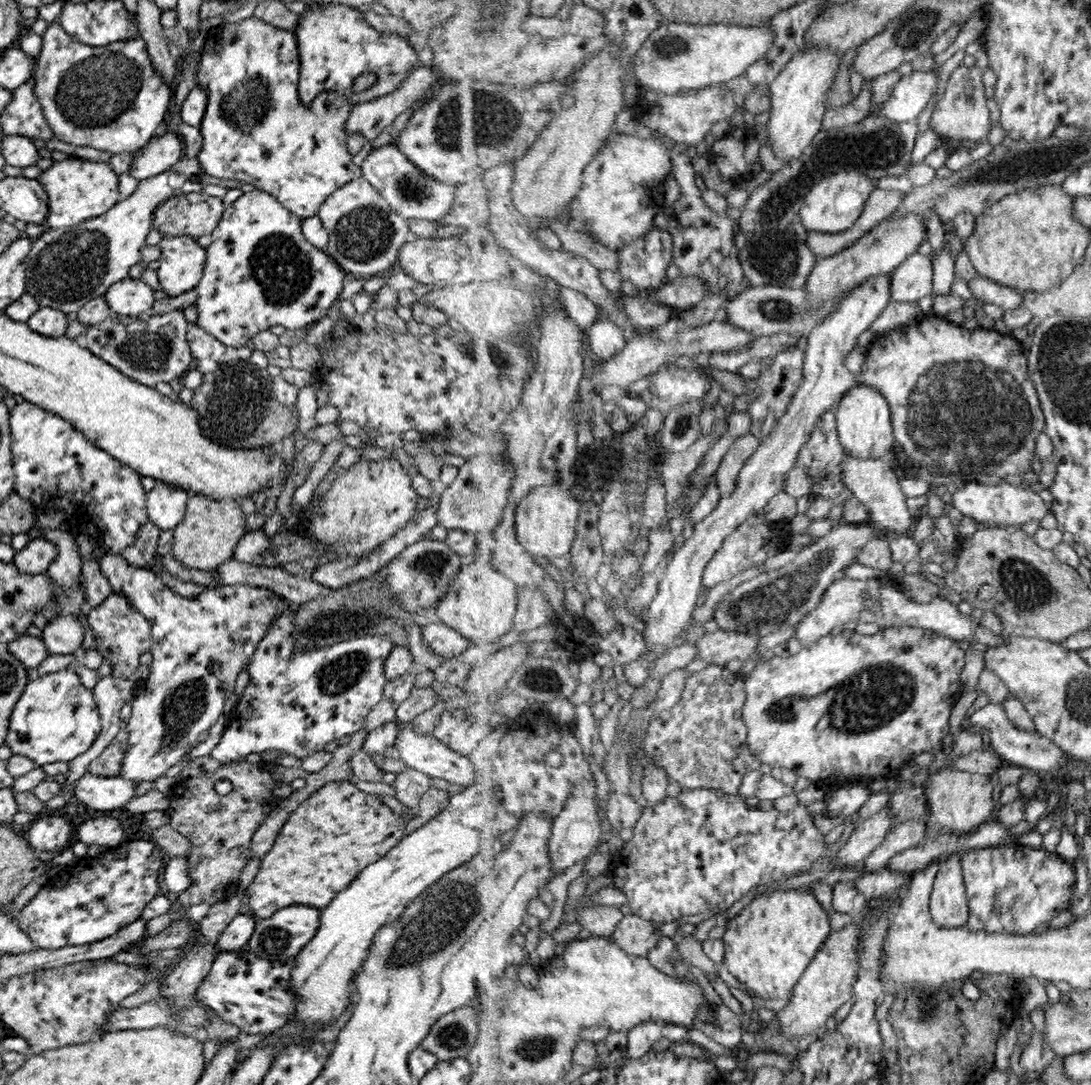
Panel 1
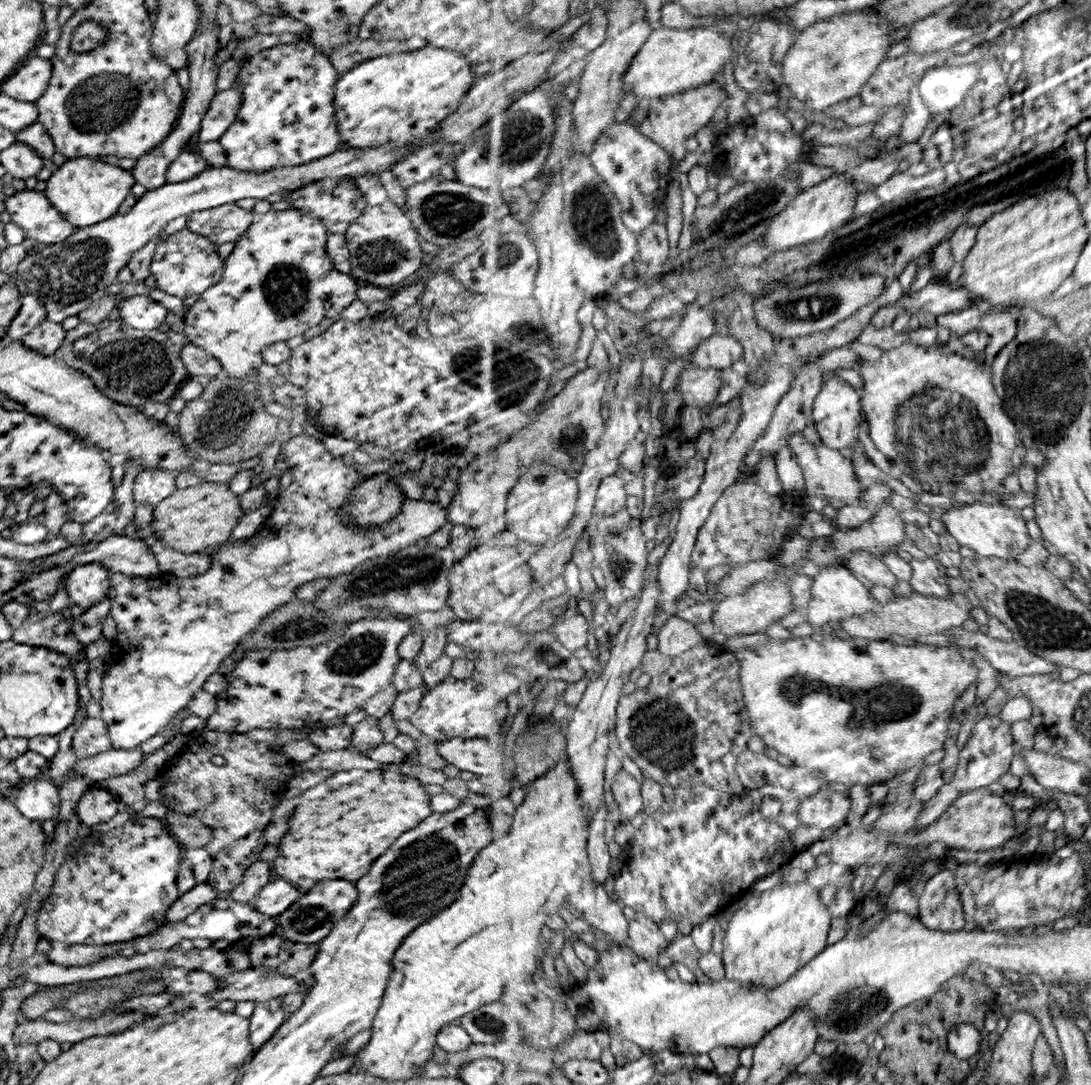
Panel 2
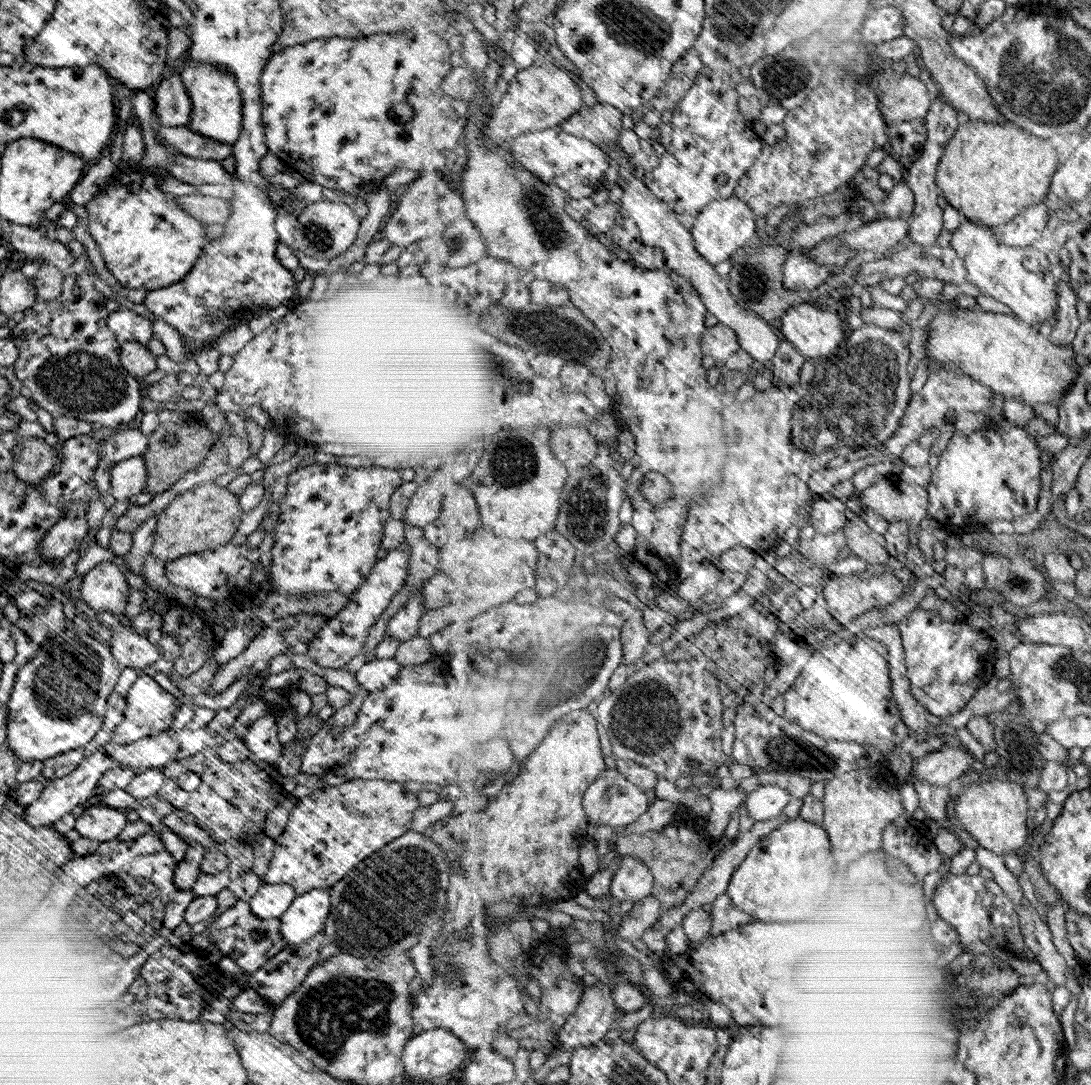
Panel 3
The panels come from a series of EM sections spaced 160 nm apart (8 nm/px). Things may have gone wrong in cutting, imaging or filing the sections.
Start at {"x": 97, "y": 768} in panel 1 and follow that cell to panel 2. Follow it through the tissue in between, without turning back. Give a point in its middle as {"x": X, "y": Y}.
{"x": 92, "y": 737}

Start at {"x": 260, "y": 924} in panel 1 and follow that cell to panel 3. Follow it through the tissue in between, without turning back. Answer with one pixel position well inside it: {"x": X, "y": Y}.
{"x": 305, "y": 917}

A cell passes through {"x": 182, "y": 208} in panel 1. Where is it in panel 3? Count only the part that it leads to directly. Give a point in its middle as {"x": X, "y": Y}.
{"x": 209, "y": 211}

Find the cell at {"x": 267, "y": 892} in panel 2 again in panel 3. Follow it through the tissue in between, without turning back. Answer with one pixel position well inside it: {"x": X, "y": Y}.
{"x": 272, "y": 900}

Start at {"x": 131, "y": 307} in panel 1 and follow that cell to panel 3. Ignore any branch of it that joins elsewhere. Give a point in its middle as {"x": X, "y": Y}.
{"x": 130, "y": 326}

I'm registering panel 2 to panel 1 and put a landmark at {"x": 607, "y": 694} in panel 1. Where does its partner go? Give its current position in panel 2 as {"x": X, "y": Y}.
{"x": 600, "y": 662}

